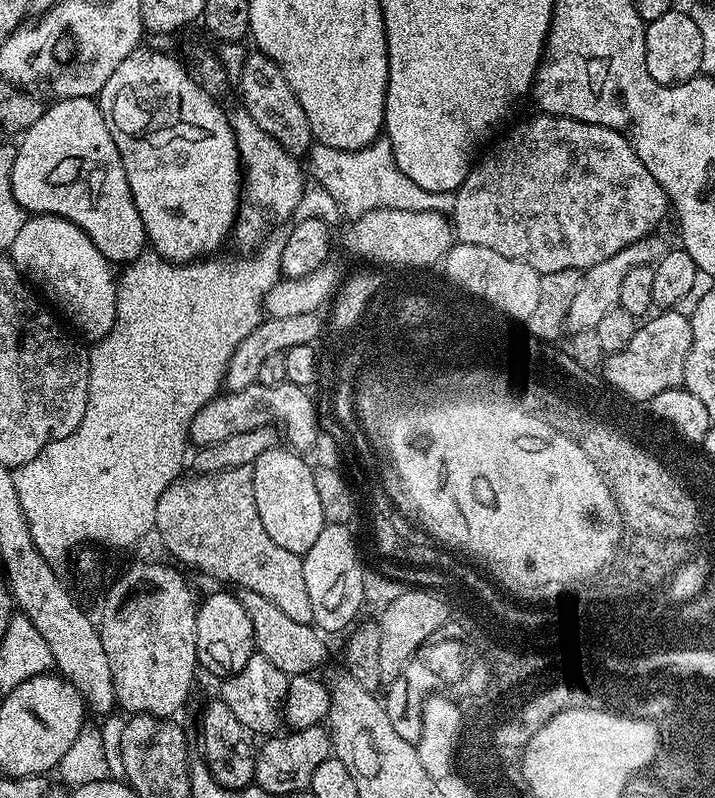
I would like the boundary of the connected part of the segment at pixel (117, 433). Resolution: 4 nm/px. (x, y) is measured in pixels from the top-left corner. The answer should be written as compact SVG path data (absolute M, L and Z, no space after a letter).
M265 239L263 243L259 245L260 252L253 251L251 254L253 256L248 256L245 260L240 260L237 264L204 264L205 262L189 262L186 264L173 264L171 260L164 260L159 254L151 250L145 250L141 252L138 258L134 258L128 264L123 265L121 274L119 273L118 279L116 280L116 317L114 318L114 326L110 326L110 334L106 334L102 339L95 341L91 345L90 351L87 353L88 357L88 401L86 402L86 414L82 418L82 422L79 426L73 430L70 434L66 434L66 438L58 438L57 440L52 440L48 445L38 453L34 458L30 458L30 462L26 462L21 468L15 469L12 473L14 478L14 490L18 490L18 502L22 502L22 514L26 514L26 522L30 526L30 538L34 538L34 546L39 552L43 554L50 562L57 562L64 555L67 554L71 548L79 549L81 546L88 546L88 543L92 544L105 544L108 548L128 548L131 544L136 544L140 539L143 538L147 532L151 533L153 531L154 525L156 523L156 511L158 510L158 498L162 498L162 494L169 486L171 486L174 481L181 479L182 473L180 472L186 468L186 456L184 460L184 444L188 440L188 427L190 422L194 418L194 414L198 414L198 410L202 410L202 406L206 406L206 402L210 402L218 394L221 386L224 382L224 371L226 366L230 362L230 354L234 354L234 350L238 346L238 342L242 342L242 338L246 338L246 334L250 334L253 330L259 326L262 319L262 309L264 306L264 296L272 289L282 278L282 273L280 271L280 247L281 241L268 240Z

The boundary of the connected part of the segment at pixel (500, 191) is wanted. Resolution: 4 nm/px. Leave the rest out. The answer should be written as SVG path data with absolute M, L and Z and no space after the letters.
M535 115L529 120L522 121L521 124L514 125L512 133L501 142L500 148L494 149L484 161L481 159L479 162L473 163L468 177L462 182L462 186L456 189L457 197L450 213L450 223L455 239L459 243L486 246L486 250L494 250L498 254L504 255L505 258L526 262L526 266L543 274L554 270L590 269L600 261L602 254L611 254L623 248L629 248L631 244L653 235L659 229L656 227L663 222L664 215L669 215L670 212L668 195L664 193L662 186L658 186L658 182L654 182L654 174L650 174L650 170L646 170L646 166L642 166L642 158L638 158L638 154L632 149L630 142L623 134L601 124L587 124L565 116Z

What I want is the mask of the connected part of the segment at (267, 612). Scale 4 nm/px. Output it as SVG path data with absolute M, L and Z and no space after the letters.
M241 591L239 598L246 614L250 614L250 626L254 626L256 652L259 655L270 658L270 662L274 662L274 666L290 678L317 671L315 668L324 660L325 637L312 624L294 622L294 618L278 610L278 606L274 606L270 598L262 598L262 594Z

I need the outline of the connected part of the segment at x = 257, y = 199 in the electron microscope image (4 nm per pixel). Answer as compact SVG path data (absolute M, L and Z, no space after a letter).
M243 106L237 107L237 112L233 111L230 119L242 169L242 203L234 225L234 238L236 236L238 247L251 249L275 220L284 220L300 208L306 172L301 161L282 150L282 146L278 146L278 142L274 142L274 138L270 138L266 130L261 130L254 118L250 118Z

